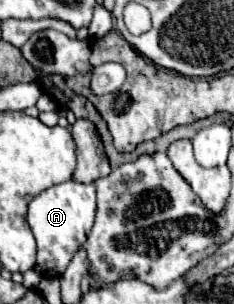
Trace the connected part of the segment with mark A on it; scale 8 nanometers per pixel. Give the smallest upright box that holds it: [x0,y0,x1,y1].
[28,181,96,277]

